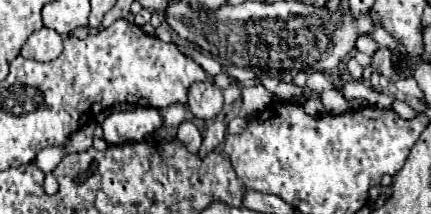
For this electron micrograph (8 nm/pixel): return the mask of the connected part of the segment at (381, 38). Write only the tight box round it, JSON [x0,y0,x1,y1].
[368,27,396,49]

